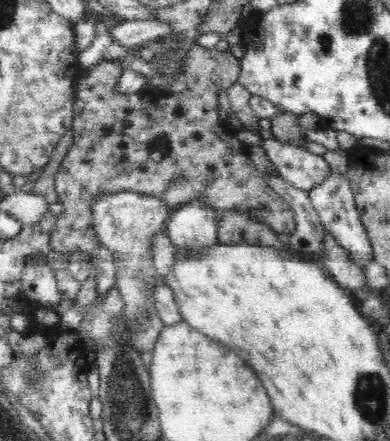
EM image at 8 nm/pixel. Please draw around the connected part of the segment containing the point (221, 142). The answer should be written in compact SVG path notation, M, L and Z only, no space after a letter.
M192 45L184 59L187 69L187 81L194 86L180 93L163 94L146 92L118 93L116 84L122 77L126 63L119 61L100 61L99 64L82 69L82 78L78 78L73 104L74 118L70 131L74 134L74 142L61 160L56 173L56 193L58 202L62 203L64 212L54 216L56 224L50 232L50 245L58 253L82 251L88 262L96 269L96 291L98 295L115 285L116 265L114 257L99 241L103 236L101 230L94 226L91 217L91 197L104 193L115 193L121 190L132 190L144 195L162 197L164 205L172 210L192 199L202 199L210 205L221 221L228 211L246 213L252 219L258 219L278 233L294 232L296 221L292 207L264 180L262 173L248 158L248 146L237 140L237 132L227 128L218 116L218 92L221 88L230 90L240 76L240 62L230 51L218 52L216 49L202 48Z

